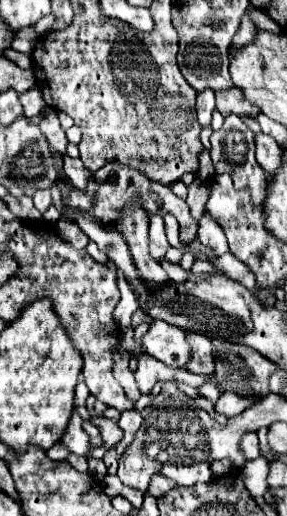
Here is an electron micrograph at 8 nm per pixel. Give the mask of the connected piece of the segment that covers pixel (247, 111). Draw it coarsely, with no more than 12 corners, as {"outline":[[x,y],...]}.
{"outline":[[238,87],[216,93],[222,115],[256,117],[260,109],[244,101]]}

